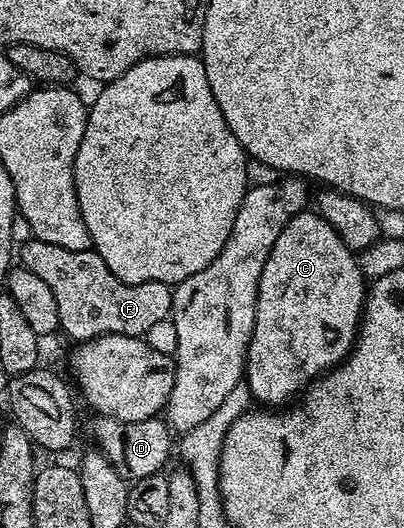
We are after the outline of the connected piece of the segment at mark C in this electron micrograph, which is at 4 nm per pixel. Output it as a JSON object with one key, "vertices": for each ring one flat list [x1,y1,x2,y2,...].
{"vertices":[[303,212,288,220,284,232,276,236,272,252,268,252,258,285,254,335,246,353,244,375,251,399,266,408,285,407,291,400,297,399,314,379,343,362,358,336,367,289,368,282,355,251,346,247,328,220,316,212]]}

